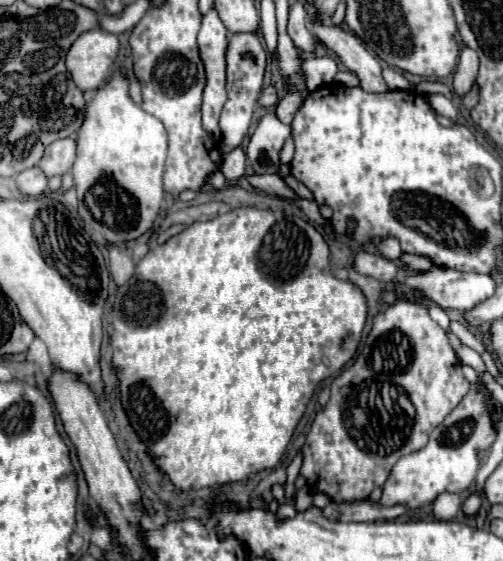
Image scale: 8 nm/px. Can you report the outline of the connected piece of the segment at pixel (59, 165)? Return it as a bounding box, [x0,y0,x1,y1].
[38,139,76,177]

